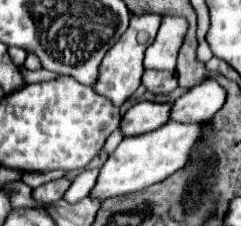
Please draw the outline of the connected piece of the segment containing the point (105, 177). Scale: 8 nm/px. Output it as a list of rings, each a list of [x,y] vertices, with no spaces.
[[[170,120],[166,126],[160,126],[154,132],[146,132],[140,136],[126,136],[118,144],[118,148],[108,156],[90,196],[104,200],[104,198],[112,198],[112,196],[138,192],[156,182],[166,180],[176,170],[180,170],[188,164],[194,144],[202,138],[202,130],[204,130],[204,126],[200,122],[182,124],[182,122]]]

